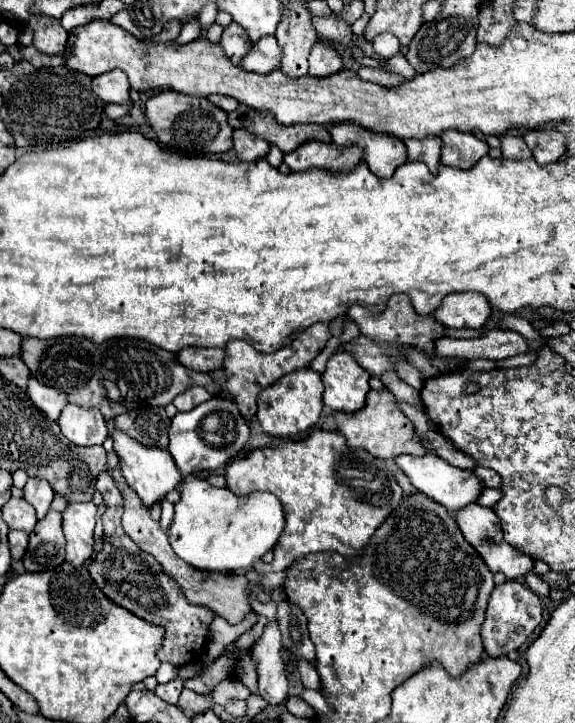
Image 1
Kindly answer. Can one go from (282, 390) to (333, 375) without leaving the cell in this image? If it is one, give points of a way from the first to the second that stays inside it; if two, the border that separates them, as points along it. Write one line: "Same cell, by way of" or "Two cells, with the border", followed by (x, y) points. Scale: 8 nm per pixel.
Two cells, with the border (321, 374), (322, 382), (325, 386), (322, 398), (326, 410)

